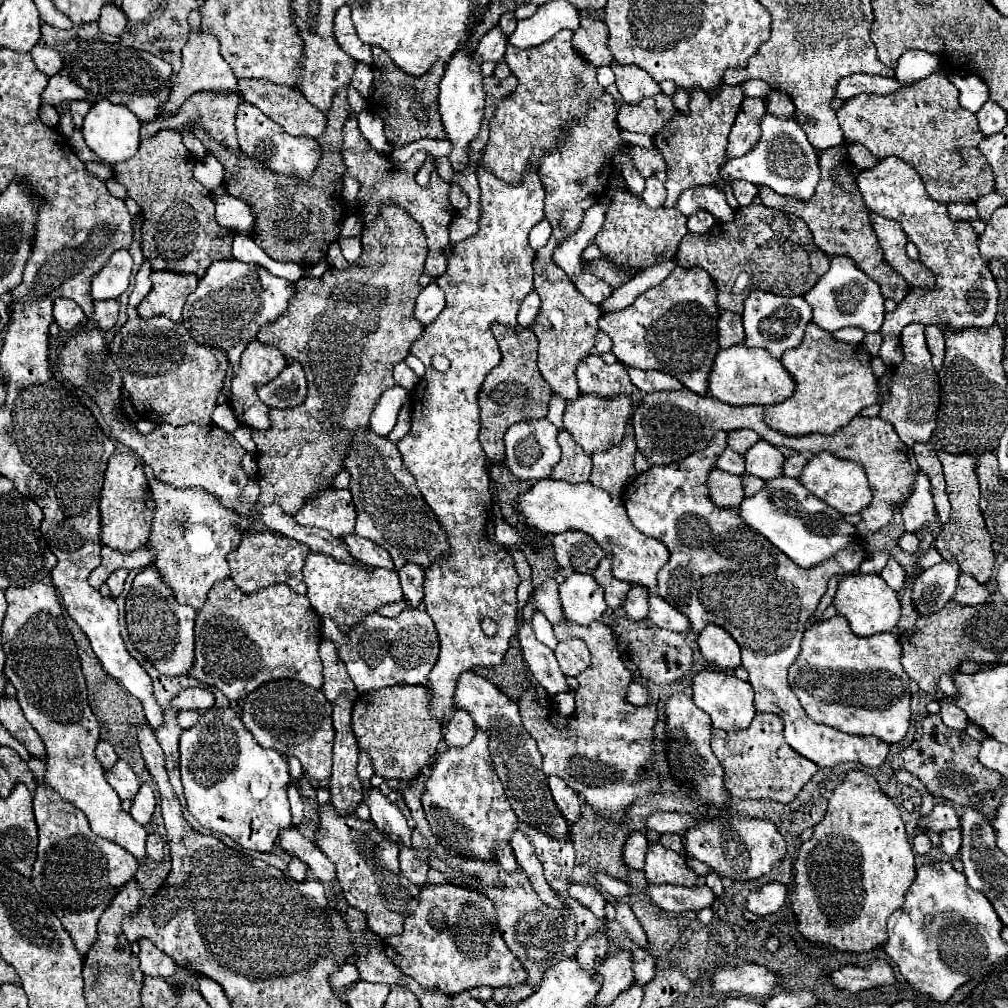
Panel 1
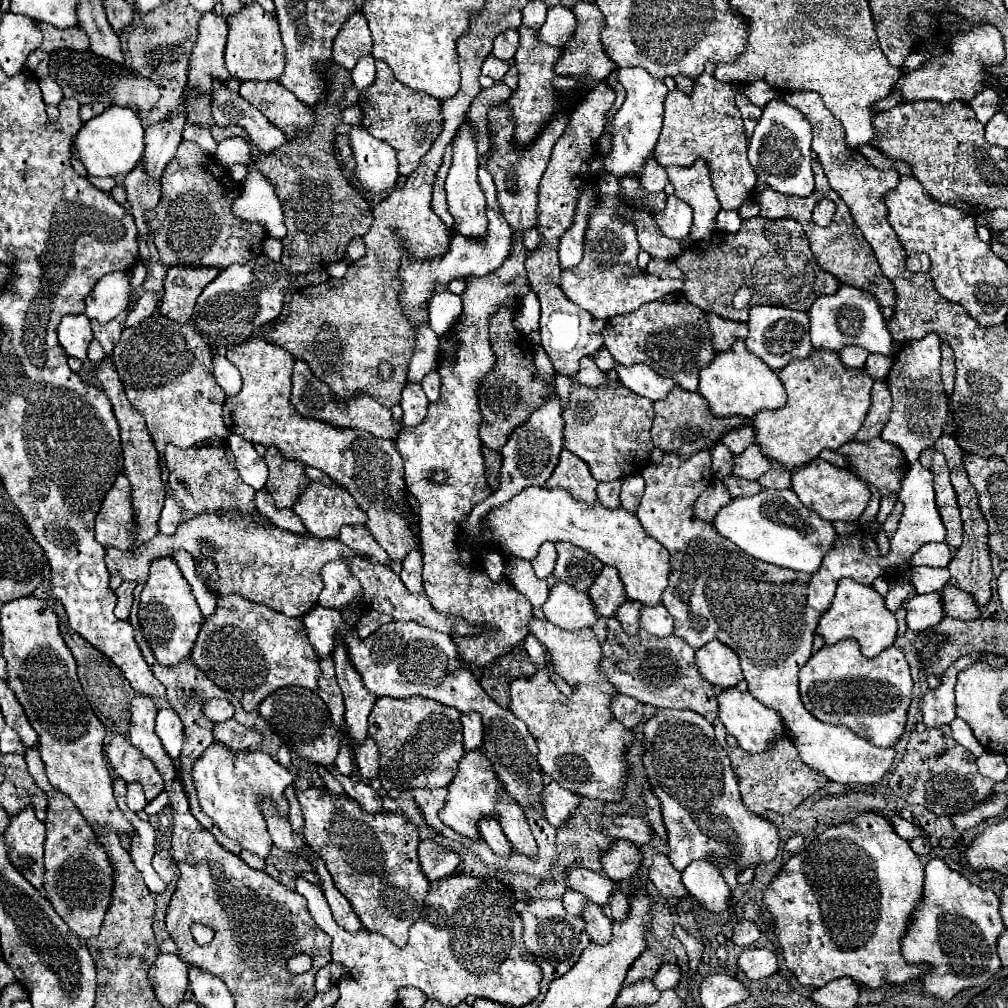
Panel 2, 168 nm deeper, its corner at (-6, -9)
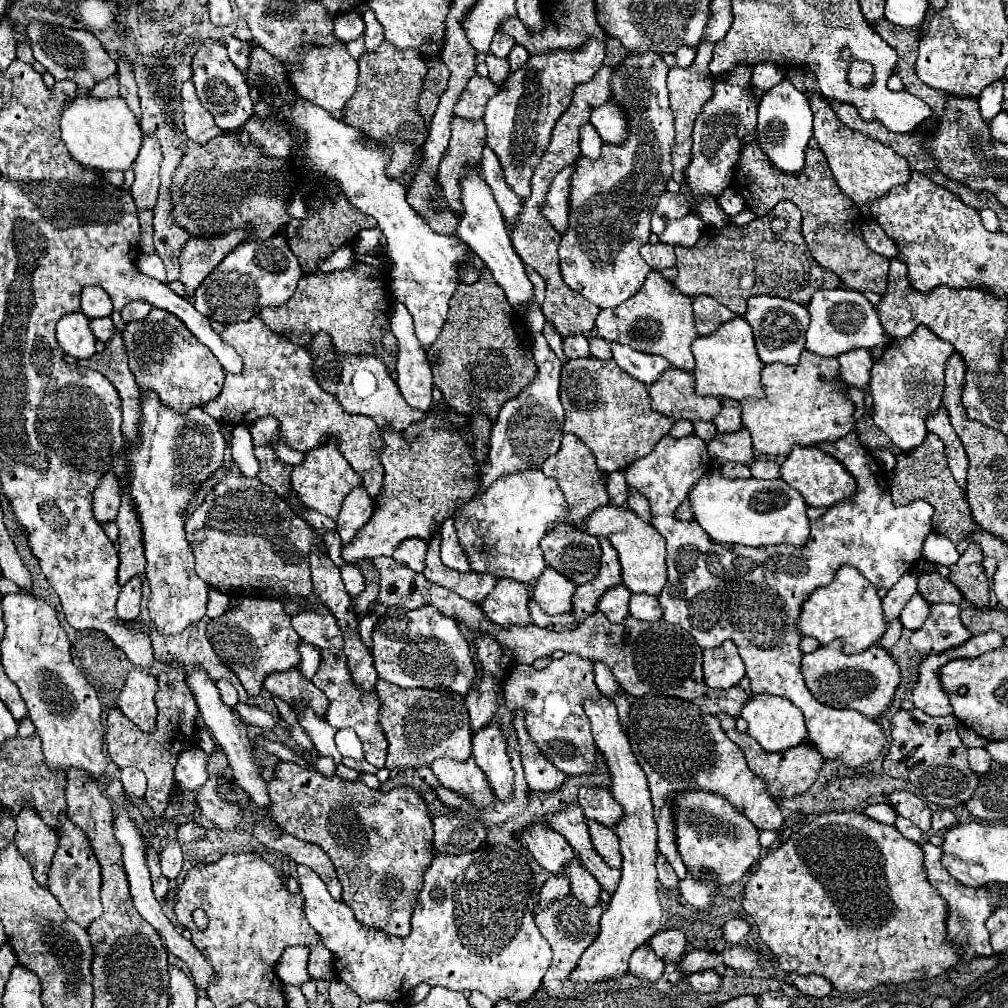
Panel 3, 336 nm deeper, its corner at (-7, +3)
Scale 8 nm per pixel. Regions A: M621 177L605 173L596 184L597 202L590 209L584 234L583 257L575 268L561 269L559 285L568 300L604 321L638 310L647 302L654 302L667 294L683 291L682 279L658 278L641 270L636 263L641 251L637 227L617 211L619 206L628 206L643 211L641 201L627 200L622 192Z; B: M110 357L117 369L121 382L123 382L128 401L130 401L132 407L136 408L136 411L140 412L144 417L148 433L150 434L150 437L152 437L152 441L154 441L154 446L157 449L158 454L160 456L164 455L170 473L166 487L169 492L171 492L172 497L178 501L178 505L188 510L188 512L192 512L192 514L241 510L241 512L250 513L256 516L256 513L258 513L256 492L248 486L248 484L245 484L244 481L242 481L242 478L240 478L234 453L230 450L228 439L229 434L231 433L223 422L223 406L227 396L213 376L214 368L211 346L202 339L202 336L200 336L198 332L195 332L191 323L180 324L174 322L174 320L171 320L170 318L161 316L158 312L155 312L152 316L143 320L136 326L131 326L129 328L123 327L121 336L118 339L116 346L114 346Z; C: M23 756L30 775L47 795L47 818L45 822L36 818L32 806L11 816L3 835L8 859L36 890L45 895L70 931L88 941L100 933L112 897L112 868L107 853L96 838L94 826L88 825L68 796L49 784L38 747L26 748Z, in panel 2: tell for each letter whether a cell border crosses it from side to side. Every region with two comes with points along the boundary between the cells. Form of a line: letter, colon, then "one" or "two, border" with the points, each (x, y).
A: one
B: two, border (227, 440), (212, 437), (189, 447), (178, 447), (170, 443), (164, 449), (164, 454)
C: two, border (45, 822), (42, 856), (44, 864), (43, 892)

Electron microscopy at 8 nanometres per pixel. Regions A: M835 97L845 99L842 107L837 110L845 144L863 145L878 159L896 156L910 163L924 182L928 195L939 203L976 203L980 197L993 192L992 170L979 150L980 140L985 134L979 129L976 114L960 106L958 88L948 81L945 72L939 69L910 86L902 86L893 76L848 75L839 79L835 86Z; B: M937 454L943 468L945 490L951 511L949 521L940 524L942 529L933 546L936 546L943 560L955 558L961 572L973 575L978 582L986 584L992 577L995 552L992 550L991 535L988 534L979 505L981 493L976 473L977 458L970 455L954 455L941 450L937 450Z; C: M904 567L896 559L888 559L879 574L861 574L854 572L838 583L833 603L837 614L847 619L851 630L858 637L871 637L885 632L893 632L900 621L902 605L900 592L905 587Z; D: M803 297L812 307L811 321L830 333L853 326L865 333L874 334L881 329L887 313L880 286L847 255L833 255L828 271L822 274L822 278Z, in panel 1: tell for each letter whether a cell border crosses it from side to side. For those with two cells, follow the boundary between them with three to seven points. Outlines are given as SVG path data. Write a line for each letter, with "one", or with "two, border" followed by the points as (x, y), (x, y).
A: two, border (903, 86), (887, 94), (860, 92), (845, 99)
B: one
C: two, border (879, 573), (888, 584), (899, 593)
D: one

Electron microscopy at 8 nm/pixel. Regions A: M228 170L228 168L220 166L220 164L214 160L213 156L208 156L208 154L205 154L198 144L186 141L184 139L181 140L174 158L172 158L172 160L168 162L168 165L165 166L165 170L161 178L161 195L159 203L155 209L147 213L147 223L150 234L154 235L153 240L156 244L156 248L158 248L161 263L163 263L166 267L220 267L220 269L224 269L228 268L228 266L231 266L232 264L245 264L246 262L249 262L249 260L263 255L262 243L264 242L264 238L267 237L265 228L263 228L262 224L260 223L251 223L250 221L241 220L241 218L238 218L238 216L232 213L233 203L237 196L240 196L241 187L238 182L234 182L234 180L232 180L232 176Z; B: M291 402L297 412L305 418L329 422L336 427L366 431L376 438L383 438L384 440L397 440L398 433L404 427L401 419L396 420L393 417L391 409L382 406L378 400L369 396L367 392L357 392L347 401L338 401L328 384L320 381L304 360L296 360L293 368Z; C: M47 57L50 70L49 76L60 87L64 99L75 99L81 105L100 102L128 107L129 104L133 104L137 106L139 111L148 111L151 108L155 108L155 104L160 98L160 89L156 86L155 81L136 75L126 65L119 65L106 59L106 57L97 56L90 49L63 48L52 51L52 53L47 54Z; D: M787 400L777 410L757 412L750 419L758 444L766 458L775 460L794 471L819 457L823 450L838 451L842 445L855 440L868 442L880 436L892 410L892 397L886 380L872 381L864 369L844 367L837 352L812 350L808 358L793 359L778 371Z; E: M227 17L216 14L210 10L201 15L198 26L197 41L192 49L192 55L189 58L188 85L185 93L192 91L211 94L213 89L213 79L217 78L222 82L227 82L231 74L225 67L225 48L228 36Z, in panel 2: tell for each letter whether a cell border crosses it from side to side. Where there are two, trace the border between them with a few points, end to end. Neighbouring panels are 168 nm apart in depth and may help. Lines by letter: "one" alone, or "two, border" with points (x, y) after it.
A: one
B: one
C: one
D: two, border (874, 381), (870, 391), (869, 407), (854, 436), (855, 439)
E: one

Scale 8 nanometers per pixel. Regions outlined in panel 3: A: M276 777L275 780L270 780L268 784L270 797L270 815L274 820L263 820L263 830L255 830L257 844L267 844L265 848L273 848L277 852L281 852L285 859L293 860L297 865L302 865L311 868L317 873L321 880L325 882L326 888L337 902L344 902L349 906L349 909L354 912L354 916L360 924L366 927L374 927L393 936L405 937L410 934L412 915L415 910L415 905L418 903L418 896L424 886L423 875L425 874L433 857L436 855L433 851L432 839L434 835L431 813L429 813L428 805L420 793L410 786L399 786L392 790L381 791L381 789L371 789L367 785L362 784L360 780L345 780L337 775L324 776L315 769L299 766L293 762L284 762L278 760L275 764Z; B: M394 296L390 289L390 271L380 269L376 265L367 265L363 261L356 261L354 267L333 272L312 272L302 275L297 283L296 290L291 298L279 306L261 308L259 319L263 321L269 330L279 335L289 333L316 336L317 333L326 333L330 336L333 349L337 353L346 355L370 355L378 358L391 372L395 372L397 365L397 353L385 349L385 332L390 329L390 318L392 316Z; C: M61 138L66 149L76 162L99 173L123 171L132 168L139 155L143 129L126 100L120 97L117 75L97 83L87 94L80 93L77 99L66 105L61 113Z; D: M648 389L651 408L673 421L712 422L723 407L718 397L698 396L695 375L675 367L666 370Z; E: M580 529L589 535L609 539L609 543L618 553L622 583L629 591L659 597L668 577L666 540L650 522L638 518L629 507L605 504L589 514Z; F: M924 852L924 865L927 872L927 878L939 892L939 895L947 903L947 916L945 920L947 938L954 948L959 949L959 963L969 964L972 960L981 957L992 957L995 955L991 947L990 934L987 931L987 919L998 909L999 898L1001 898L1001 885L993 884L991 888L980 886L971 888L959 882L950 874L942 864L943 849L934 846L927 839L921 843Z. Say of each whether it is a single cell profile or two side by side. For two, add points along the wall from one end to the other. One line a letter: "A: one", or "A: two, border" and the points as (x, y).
A: two, border (274, 819), (285, 831), (297, 838), (315, 843), (332, 861), (341, 887), (342, 900)
B: one
C: two, border (87, 95), (94, 97), (119, 97)
D: one
E: one
F: one

